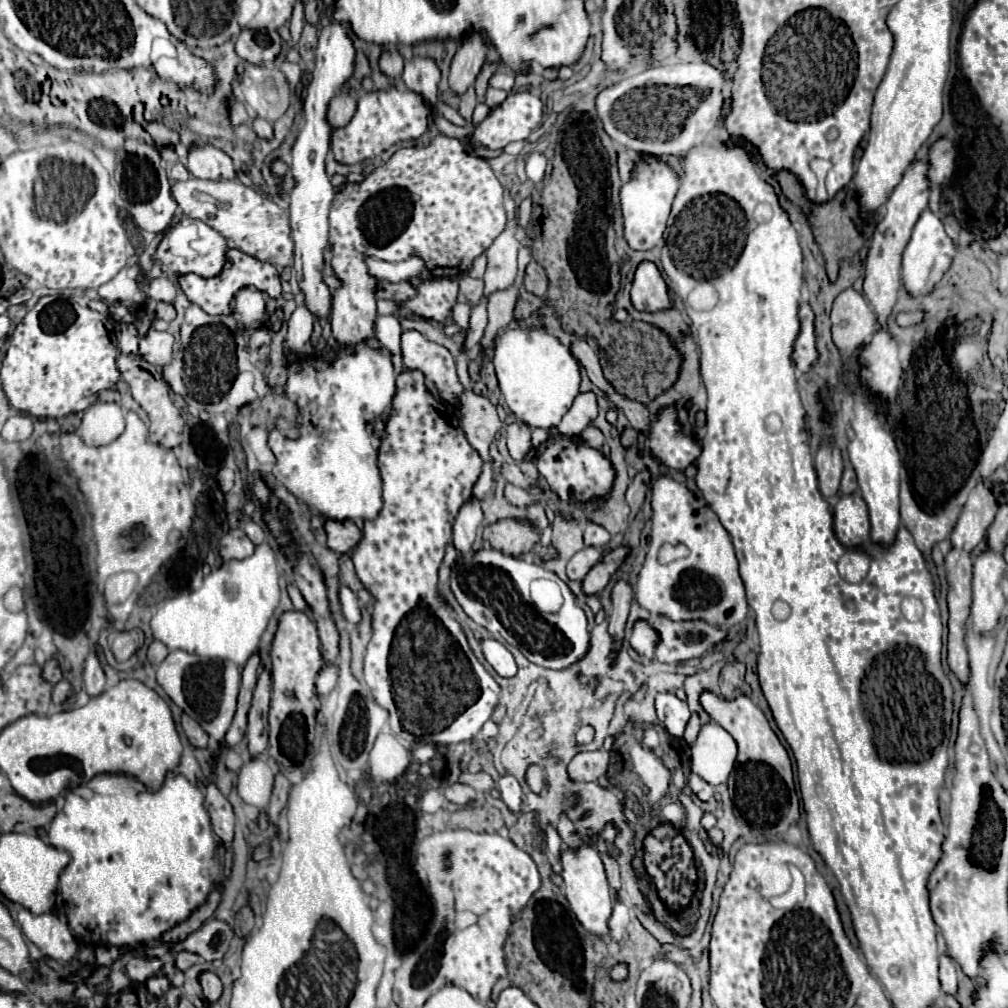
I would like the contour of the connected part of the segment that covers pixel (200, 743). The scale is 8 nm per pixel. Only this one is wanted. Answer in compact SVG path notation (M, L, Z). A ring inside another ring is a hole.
M187 713L181 715L181 725L183 725L183 731L187 735L187 739L191 741L191 745L195 747L207 747L209 745L209 739L207 739L207 733L199 727L199 723L195 723L195 719L191 719Z

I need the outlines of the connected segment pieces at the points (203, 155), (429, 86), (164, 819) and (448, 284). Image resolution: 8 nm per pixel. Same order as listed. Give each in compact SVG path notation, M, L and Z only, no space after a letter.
M213 145L191 147L187 159L189 159L187 161L189 173L199 179L219 181L219 179L233 179L237 175L231 157Z
M415 57L411 61L405 61L403 81L405 85L423 95L429 103L437 103L437 83L441 79L441 71L431 57Z
M171 773L167 775L163 787L159 791L149 791L145 789L143 783L139 783L133 777L127 775L97 775L93 777L89 783L85 785L77 785L77 787L69 787L65 793L65 805L63 809L55 815L51 827L49 827L49 843L53 847L65 849L71 855L69 865L65 867L65 871L59 877L59 891L63 897L63 905L65 905L65 917L67 923L71 927L71 933L79 939L79 941L87 941L89 945L111 945L111 947L133 947L135 943L145 943L145 941L153 941L153 939L161 939L161 935L165 931L169 931L171 927L175 927L177 923L185 921L211 893L211 889L223 879L223 861L221 861L221 851L219 851L219 841L213 835L211 829L211 819L209 813L205 811L203 805L203 795L201 791L191 785L181 773Z
M423 279L419 283L417 297L405 301L405 307L425 319L443 323L457 303L457 293L459 285L455 279Z

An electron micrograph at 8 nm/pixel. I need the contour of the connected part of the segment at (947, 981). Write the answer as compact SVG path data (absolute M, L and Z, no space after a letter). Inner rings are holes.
M949 955L939 957L939 981L945 993L955 995L957 991L957 963Z

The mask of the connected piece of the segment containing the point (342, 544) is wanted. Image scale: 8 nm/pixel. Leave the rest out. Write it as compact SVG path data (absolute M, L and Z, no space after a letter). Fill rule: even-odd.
M325 519L325 533L327 547L331 547L337 553L351 553L361 539L361 531L349 519L347 523L335 523L335 519Z

